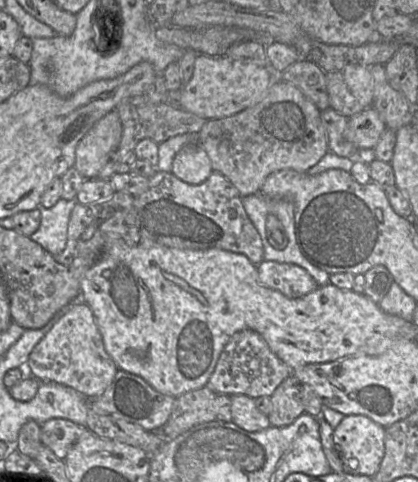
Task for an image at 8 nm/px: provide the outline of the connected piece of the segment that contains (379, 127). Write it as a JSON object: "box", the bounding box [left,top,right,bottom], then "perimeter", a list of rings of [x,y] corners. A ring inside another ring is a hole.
{"box":[347,107,386,149],"perimeter":[[[367,107],[348,118],[347,138],[357,149],[374,148],[386,129],[379,113]]]}

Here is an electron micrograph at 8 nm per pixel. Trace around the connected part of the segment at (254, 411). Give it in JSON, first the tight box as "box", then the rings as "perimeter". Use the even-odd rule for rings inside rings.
{"box":[231,394,269,432],"perimeter":[[[244,394],[231,395],[231,421],[248,432],[266,429],[269,419],[256,407],[255,399]]]}

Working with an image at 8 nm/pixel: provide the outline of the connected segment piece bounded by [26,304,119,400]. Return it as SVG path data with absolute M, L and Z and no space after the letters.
M77 304L63 315L33 348L26 364L33 378L71 387L90 400L102 395L119 371L117 365L105 350L93 312L87 304Z

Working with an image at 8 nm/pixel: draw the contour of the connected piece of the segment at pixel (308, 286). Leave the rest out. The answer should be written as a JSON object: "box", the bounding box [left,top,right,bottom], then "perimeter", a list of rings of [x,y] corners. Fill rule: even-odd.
{"box":[257,261,319,298],"perimeter":[[[261,261],[257,271],[262,285],[278,290],[287,298],[302,297],[319,287],[307,270],[295,264]]]}

